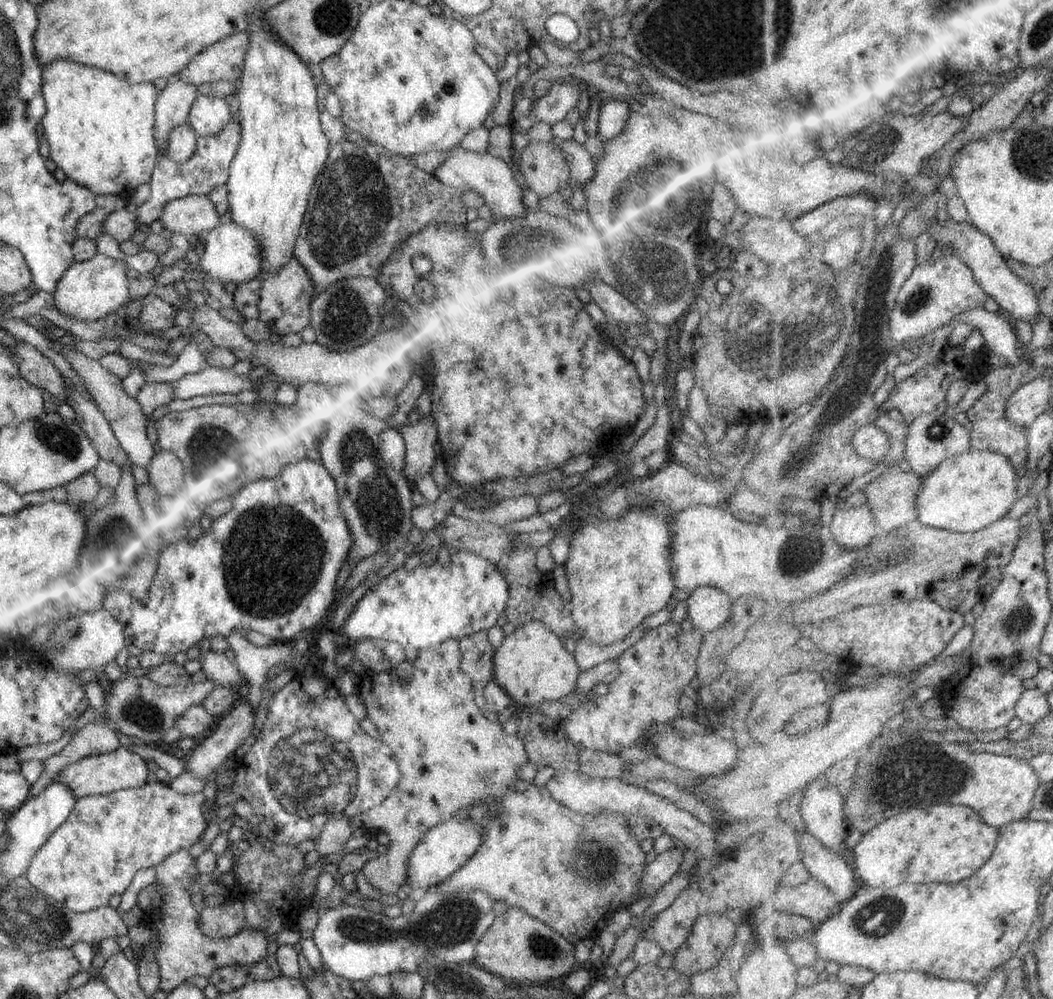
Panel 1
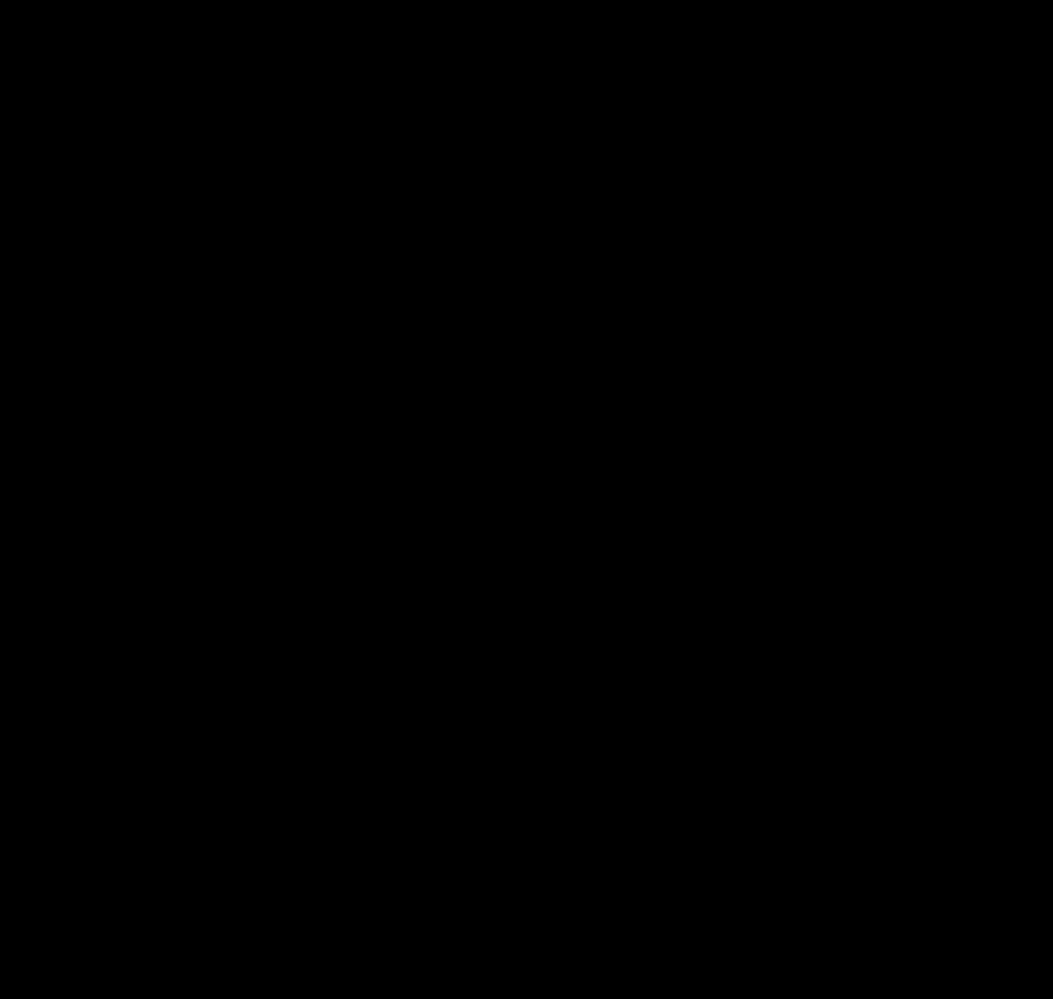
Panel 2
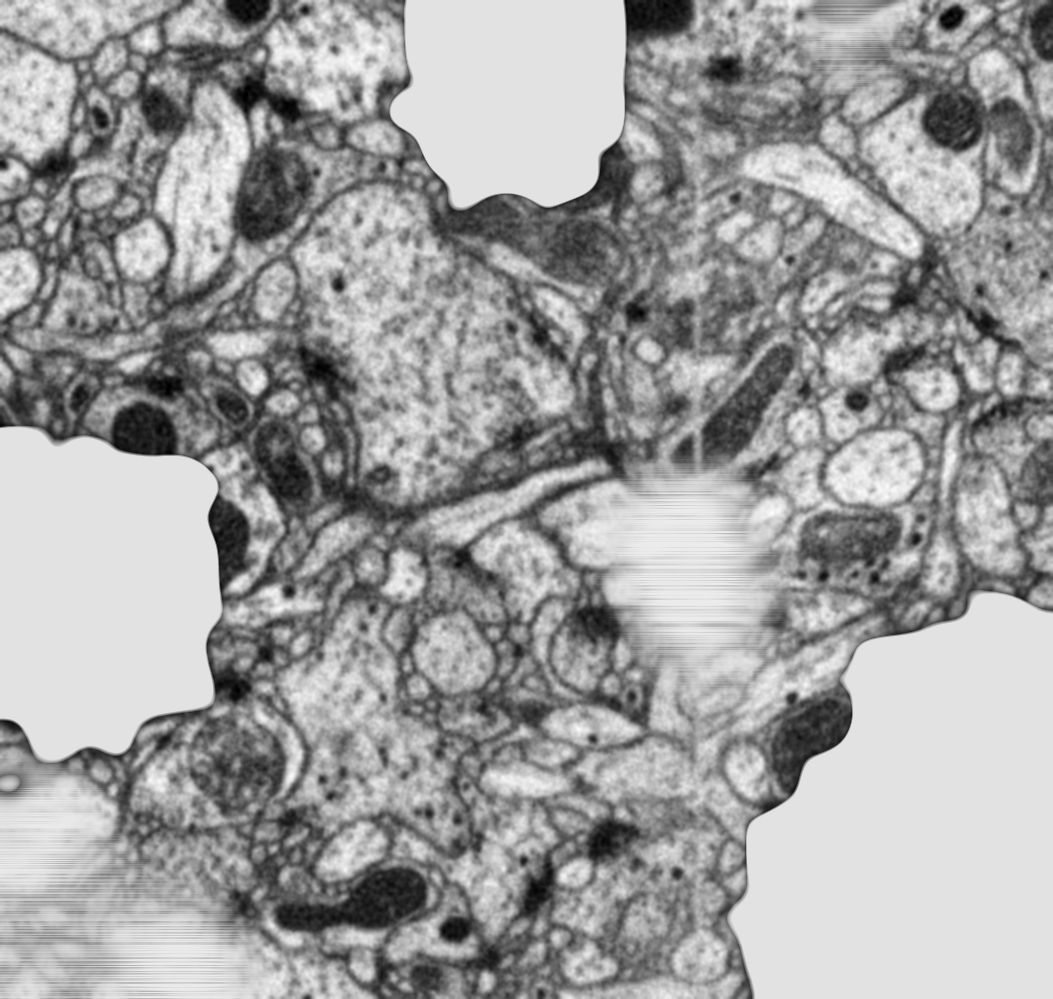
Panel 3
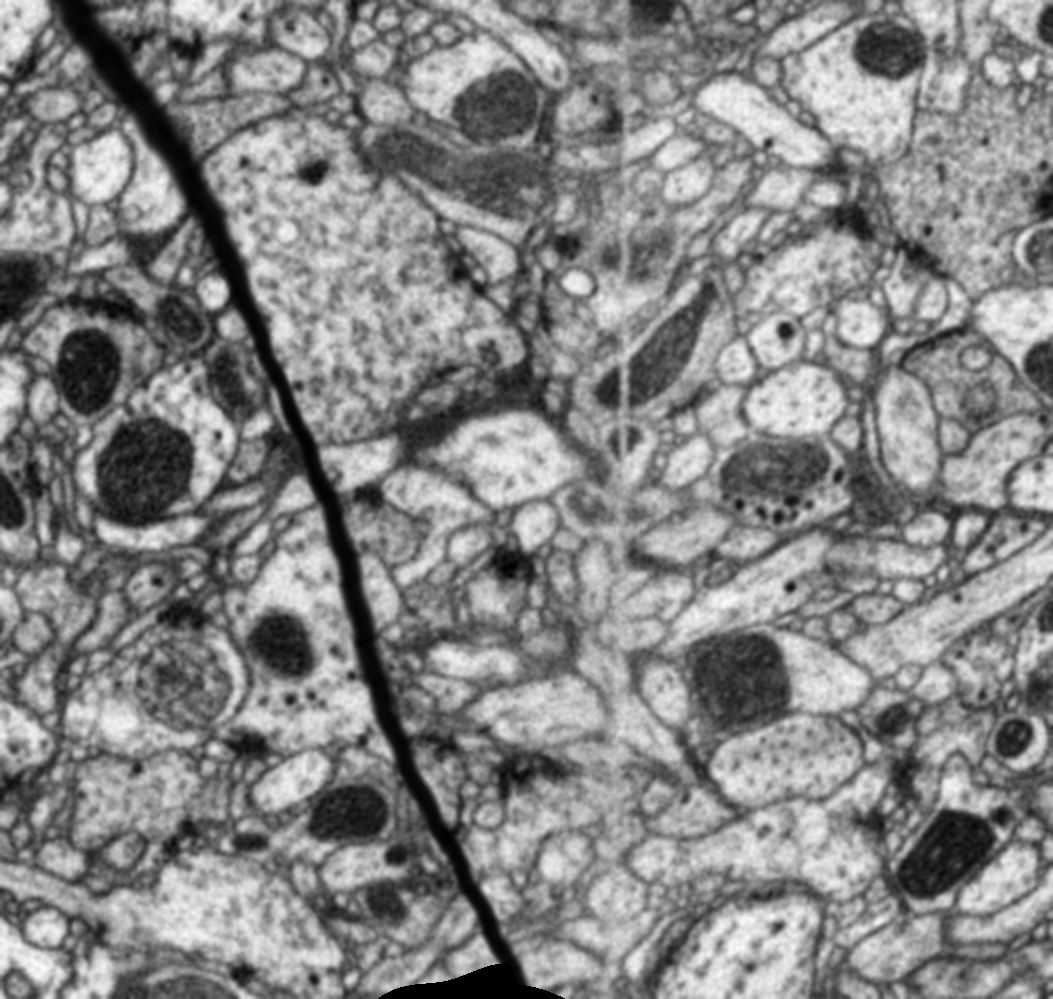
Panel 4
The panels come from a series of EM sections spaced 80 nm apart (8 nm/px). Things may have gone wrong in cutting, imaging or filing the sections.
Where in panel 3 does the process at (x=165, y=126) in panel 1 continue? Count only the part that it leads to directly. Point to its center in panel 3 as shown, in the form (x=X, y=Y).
(x=113, y=56)

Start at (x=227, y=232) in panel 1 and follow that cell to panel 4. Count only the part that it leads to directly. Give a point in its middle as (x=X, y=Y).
(x=100, y=169)

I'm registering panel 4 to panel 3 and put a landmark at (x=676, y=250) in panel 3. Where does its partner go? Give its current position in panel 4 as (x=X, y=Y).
(x=603, y=183)

